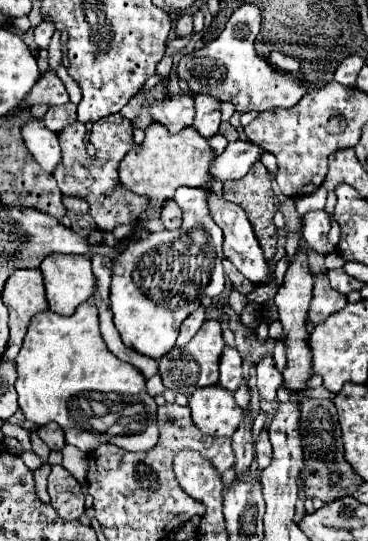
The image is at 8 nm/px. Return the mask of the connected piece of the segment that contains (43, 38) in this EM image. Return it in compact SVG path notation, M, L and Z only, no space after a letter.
M45 22L39 28L35 28L35 42L37 42L37 46L39 48L47 48L53 32L55 32L55 28L51 24L45 24Z

